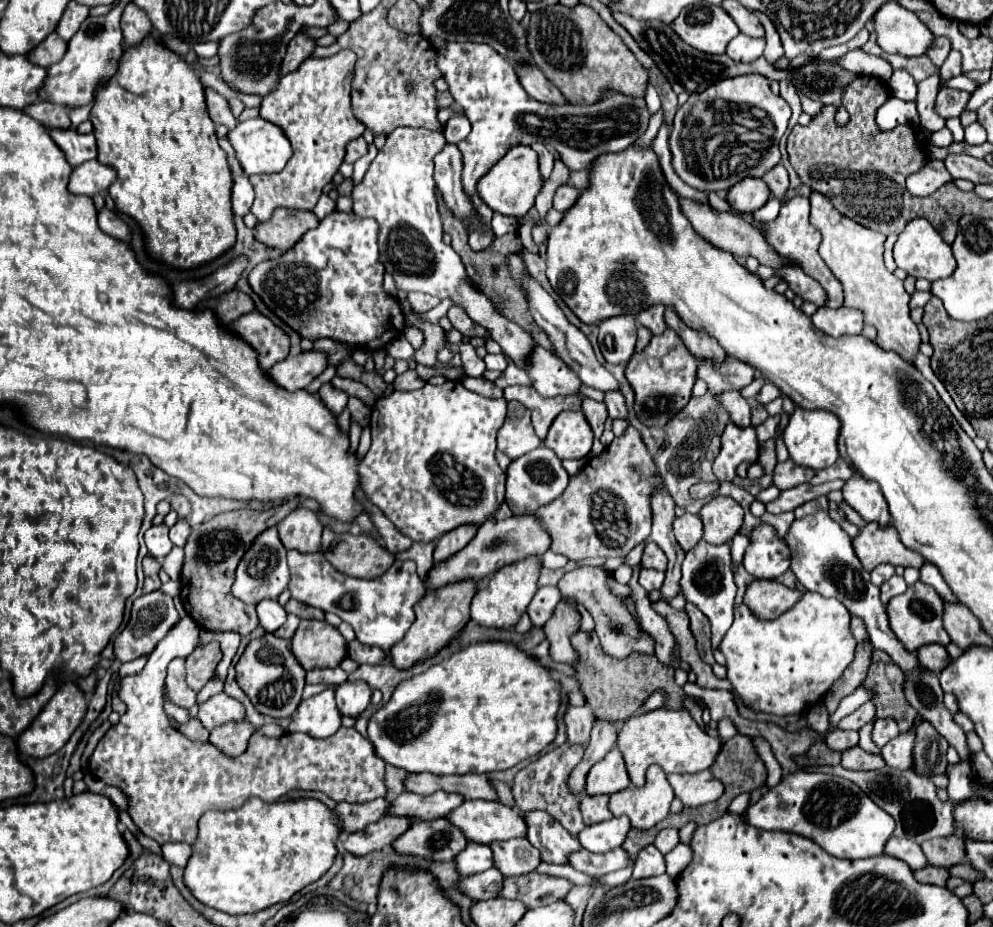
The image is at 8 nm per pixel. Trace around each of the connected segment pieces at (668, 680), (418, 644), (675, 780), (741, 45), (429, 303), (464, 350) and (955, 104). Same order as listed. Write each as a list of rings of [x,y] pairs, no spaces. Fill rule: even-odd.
[[[576,632],[570,636],[572,648],[578,654],[578,660],[572,664],[572,668],[576,670],[576,680],[580,682],[580,690],[586,698],[586,704],[590,706],[592,714],[596,720],[604,720],[604,722],[616,722],[622,724],[624,720],[628,720],[630,716],[636,714],[636,710],[646,702],[646,698],[656,692],[658,688],[668,692],[668,710],[674,708],[682,708],[682,700],[686,698],[684,690],[674,682],[674,670],[670,666],[664,666],[656,656],[652,654],[630,654],[624,660],[614,660],[608,658],[602,650],[600,650],[600,642],[596,632]],[[582,660],[590,660],[596,666],[596,676],[588,676]]]
[[[460,580],[456,584],[446,584],[442,588],[430,590],[414,606],[416,620],[410,626],[410,630],[406,632],[406,636],[396,646],[392,646],[392,650],[390,650],[392,664],[396,668],[408,668],[408,666],[414,666],[416,662],[426,660],[426,656],[432,658],[440,648],[444,648],[450,642],[450,638],[456,636],[466,626],[466,622],[470,620],[468,606],[470,606],[470,600],[474,598],[476,590],[478,590],[476,580]]]
[[[710,770],[696,774],[668,774],[668,782],[674,788],[674,794],[682,800],[684,806],[702,806],[716,802],[724,792],[720,780],[712,776]]]
[[[738,34],[726,48],[726,54],[734,62],[754,62],[762,56],[762,50],[766,46],[764,38],[752,38],[746,34]]]
[[[410,292],[410,294],[408,294],[408,300],[410,300],[412,310],[416,310],[416,312],[428,312],[428,310],[432,310],[434,306],[440,304],[438,298],[432,298],[432,296],[422,294],[422,292]]]
[[[469,342],[460,344],[460,356],[462,356],[462,372],[468,377],[482,377],[486,370],[484,360],[476,354],[475,348]]]
[[[940,88],[936,98],[936,112],[942,118],[960,116],[966,110],[966,104],[970,100],[970,92],[954,90],[954,88]]]

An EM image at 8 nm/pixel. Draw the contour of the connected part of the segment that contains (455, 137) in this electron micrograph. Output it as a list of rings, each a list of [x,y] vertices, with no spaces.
[[[454,116],[446,122],[444,128],[444,136],[448,144],[458,144],[460,140],[464,140],[470,134],[470,122],[466,116]]]

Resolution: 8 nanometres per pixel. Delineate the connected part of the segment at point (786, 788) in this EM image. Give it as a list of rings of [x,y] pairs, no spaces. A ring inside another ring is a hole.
[[[804,770],[784,774],[774,788],[746,808],[742,818],[746,824],[760,830],[782,830],[806,836],[828,854],[848,860],[878,856],[896,826],[854,782]]]

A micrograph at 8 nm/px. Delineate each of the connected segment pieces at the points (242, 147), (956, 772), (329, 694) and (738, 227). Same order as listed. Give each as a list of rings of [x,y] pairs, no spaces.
[[[264,118],[238,122],[238,126],[228,132],[228,142],[236,150],[236,158],[238,158],[246,176],[280,172],[292,156],[292,146],[290,146],[288,138],[284,136],[284,132],[278,126],[274,126],[272,122],[264,120]]]
[[[958,762],[956,766],[948,766],[946,776],[950,780],[948,784],[948,794],[954,802],[964,802],[964,800],[975,799],[976,794],[970,788],[970,782],[974,778],[974,770],[972,764],[968,762]]]
[[[328,688],[312,698],[302,700],[288,730],[304,732],[312,738],[328,738],[340,728],[340,710],[334,700],[334,690]]]
[[[678,198],[680,200],[680,210],[682,214],[690,220],[694,232],[698,236],[702,236],[706,242],[710,242],[712,246],[720,248],[720,250],[726,250],[734,256],[754,256],[760,260],[760,264],[766,264],[766,266],[772,266],[772,268],[782,268],[790,262],[784,262],[784,258],[780,258],[776,254],[776,250],[770,248],[770,244],[766,242],[766,238],[762,236],[762,232],[754,226],[754,224],[748,224],[744,222],[740,216],[732,214],[732,212],[720,212],[708,204],[700,204],[696,200],[690,200],[690,198]]]

